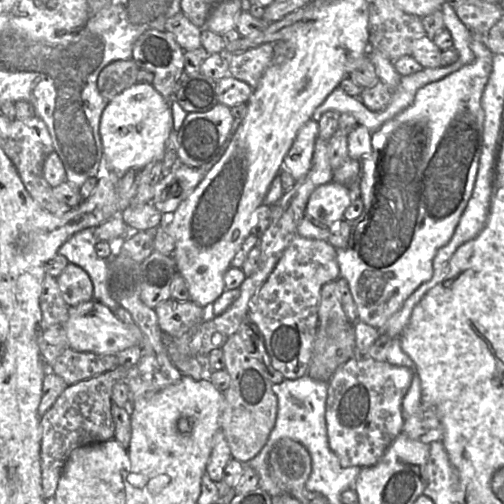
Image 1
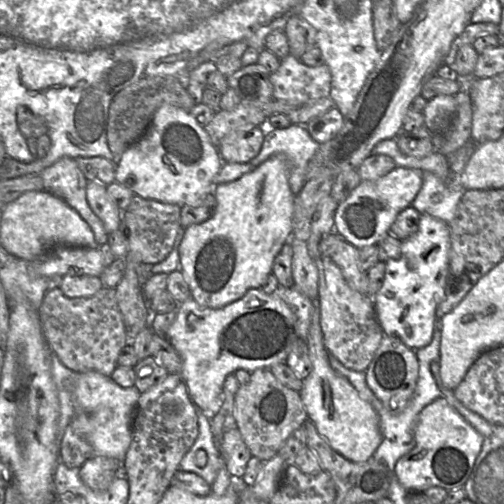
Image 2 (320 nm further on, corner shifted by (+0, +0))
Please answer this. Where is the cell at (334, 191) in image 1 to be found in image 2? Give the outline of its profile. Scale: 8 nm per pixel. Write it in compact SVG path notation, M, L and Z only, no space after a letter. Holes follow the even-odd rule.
M395 167L377 180L362 180L334 213L334 231L358 249L377 243L388 233L397 215L413 200L422 187L423 171L420 169Z

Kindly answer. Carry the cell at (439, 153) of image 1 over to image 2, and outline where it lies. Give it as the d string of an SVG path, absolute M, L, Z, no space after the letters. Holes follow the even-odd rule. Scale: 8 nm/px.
M421 214L417 232L402 240L401 256L398 259L385 261L384 281L373 296L376 317L385 335L397 336L406 346L413 350L430 344L435 324L439 321L436 317L436 308L445 296L449 254L450 231L447 223L429 214Z

